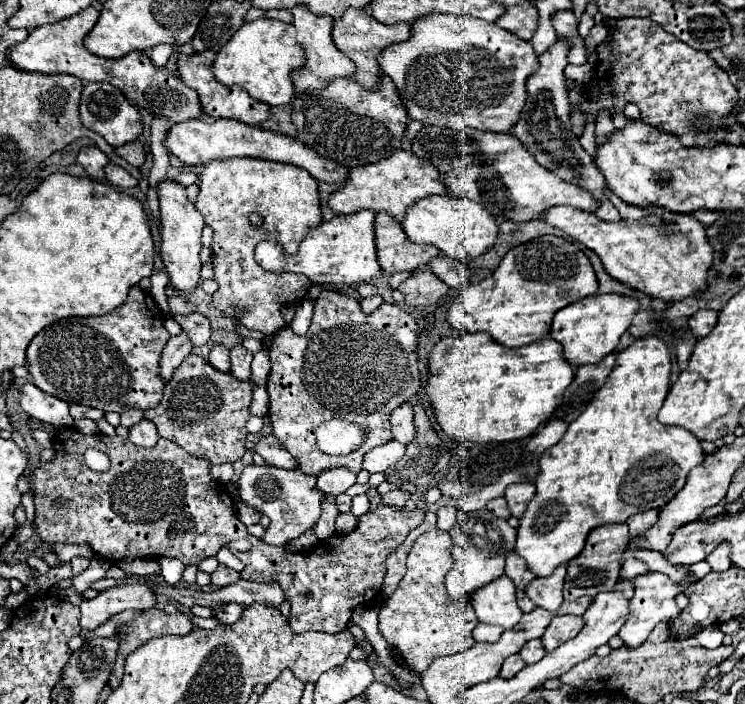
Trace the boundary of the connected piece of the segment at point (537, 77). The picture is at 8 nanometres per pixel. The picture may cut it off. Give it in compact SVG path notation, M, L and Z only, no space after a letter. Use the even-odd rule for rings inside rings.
M559 37L541 57L539 57L539 71L529 77L527 81L527 105L525 111L521 113L521 119L517 121L517 125L511 129L511 133L533 153L533 157L537 159L539 165L547 167L549 171L553 171L555 175L559 175L561 179L575 183L583 189L587 189L591 195L595 195L601 201L599 207L599 219L603 221L619 221L621 219L619 211L611 205L611 201L605 197L605 179L601 175L601 171L595 167L593 159L585 153L585 149L579 145L579 139L575 133L571 133L569 129L569 97L567 97L567 89L565 89L565 75L563 69L567 67L567 39Z

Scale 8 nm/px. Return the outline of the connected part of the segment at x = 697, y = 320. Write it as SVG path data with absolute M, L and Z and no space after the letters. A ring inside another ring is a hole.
M701 309L701 311L697 311L697 313L689 319L687 329L689 329L697 339L703 339L703 335L707 335L707 333L713 331L715 323L717 323L717 313L711 311L711 309Z

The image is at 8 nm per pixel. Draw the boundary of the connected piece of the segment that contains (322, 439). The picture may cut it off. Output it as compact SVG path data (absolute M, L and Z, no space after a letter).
M343 419L327 421L317 428L317 447L330 455L348 455L363 443L363 439L363 427Z

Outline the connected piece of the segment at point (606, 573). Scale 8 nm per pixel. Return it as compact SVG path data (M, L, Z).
M609 523L603 527L595 527L591 535L587 537L587 543L583 551L571 559L567 567L567 579L565 579L565 599L573 601L583 595L595 597L601 591L609 591L619 581L619 571L623 563L623 553L627 551L629 543L629 529L627 523Z

